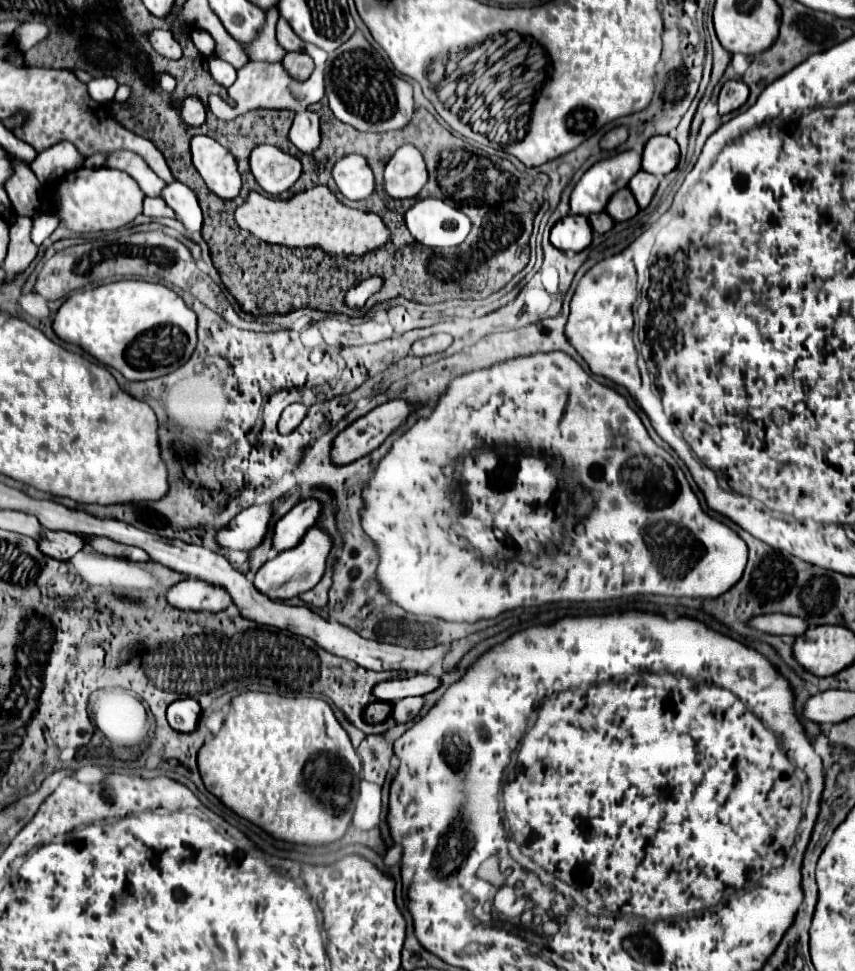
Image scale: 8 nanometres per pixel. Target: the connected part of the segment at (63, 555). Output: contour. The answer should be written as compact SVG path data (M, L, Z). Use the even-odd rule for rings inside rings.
M44 528L44 532L40 532L36 542L40 544L40 552L44 552L46 556L52 556L56 560L70 560L84 546L84 540L78 534L52 532L46 528Z

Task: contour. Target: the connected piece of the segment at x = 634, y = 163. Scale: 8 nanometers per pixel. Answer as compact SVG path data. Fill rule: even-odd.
M624 150L618 152L612 158L600 160L596 162L592 168L588 168L584 172L584 176L578 180L578 184L572 190L570 196L570 214L582 214L582 216L590 216L592 212L602 212L610 200L610 196L614 192L618 192L620 188L626 188L630 178L642 168L642 154L638 154L636 150Z

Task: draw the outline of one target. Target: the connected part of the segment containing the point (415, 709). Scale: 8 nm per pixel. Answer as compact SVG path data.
M422 696L398 700L398 702L392 704L392 714L390 714L390 718L392 718L396 724L398 724L398 722L404 724L404 722L408 722L408 720L414 720L416 714L420 712L420 708L422 708L422 702L424 702Z

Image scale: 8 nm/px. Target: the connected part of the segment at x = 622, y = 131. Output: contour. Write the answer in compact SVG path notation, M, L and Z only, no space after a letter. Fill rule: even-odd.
M618 126L618 128L612 128L610 132L606 132L600 140L600 148L602 150L614 150L618 148L620 144L624 144L628 138L628 130L624 126Z

